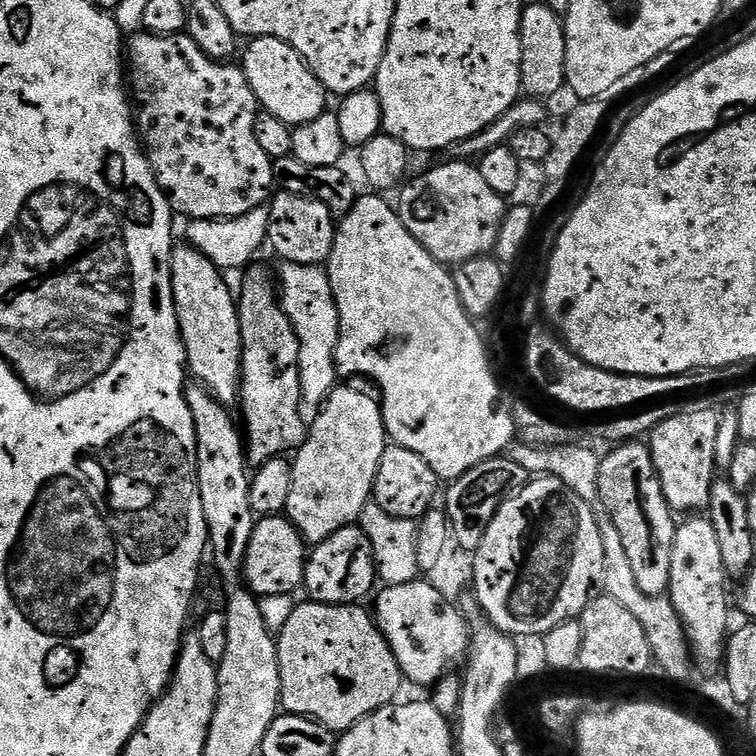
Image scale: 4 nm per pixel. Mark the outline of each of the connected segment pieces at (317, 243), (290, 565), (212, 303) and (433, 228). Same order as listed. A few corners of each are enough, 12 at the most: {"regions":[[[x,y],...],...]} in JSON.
{"regions":[[[271,197],[268,244],[289,264],[327,265],[337,217],[314,198]],[[287,515],[257,519],[244,563],[257,597],[304,583],[306,541]],[[173,247],[187,371],[221,404],[240,395],[238,300],[225,273]],[[460,158],[403,185],[400,219],[445,266],[489,255],[506,215]]]}

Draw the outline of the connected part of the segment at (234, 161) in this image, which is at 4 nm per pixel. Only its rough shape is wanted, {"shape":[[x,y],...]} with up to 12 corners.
{"shape":[[188,35],[126,44],[138,136],[173,213],[265,207],[243,67]]}

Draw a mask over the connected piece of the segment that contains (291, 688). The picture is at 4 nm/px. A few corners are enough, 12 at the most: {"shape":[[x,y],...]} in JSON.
{"shape":[[297,603],[280,702],[343,734],[397,699],[375,615]]}

